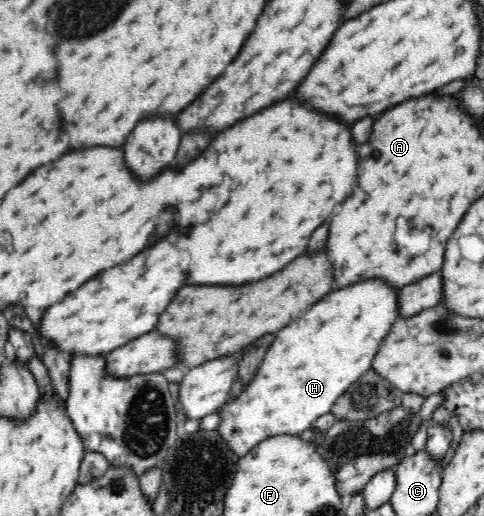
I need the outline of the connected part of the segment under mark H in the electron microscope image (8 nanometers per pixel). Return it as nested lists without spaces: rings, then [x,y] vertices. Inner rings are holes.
[[[367,280],[337,292],[331,291],[301,312],[299,318],[289,322],[286,328],[279,330],[255,378],[246,384],[247,388],[235,400],[218,410],[221,417],[218,433],[229,444],[231,452],[241,459],[269,436],[309,434],[314,429],[315,420],[330,412],[347,388],[372,369],[383,340],[398,319],[398,290],[396,286],[385,286],[381,280]]]

